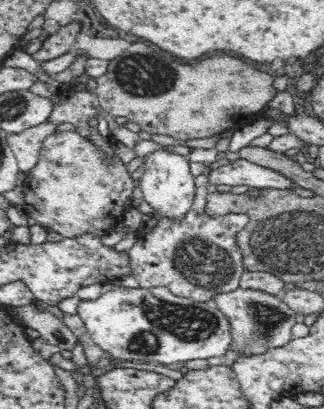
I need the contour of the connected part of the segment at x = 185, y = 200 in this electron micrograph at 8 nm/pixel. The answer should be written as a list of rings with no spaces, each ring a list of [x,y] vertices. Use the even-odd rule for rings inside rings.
[[[168,148],[155,150],[144,157],[138,186],[156,214],[177,219],[189,211],[196,195],[195,177],[189,170],[189,163],[187,157]]]

